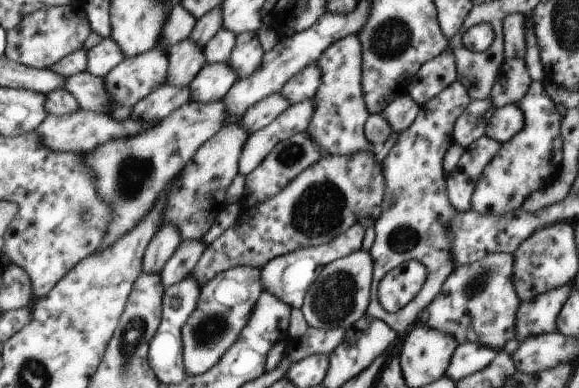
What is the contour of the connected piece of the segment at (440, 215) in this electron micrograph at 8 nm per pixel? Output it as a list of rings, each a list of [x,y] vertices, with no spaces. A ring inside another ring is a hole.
[[[458,80],[453,81],[442,93],[439,93],[434,99],[427,101],[425,105],[419,109],[419,114],[415,117],[415,121],[408,128],[398,135],[397,142],[382,163],[381,171],[383,171],[383,179],[385,181],[385,197],[381,205],[381,216],[377,219],[375,228],[375,244],[369,251],[373,261],[373,296],[369,303],[366,314],[371,315],[383,321],[390,329],[396,333],[407,333],[411,331],[419,320],[423,309],[439,296],[443,283],[447,277],[454,271],[454,261],[451,261],[451,243],[453,243],[453,235],[449,231],[449,221],[456,215],[457,210],[452,207],[446,193],[446,174],[443,161],[447,151],[454,143],[453,133],[454,126],[461,113],[467,109],[472,102],[467,89],[463,87]],[[416,260],[427,269],[427,280],[423,285],[419,294],[404,309],[397,313],[388,313],[379,302],[377,297],[378,284],[387,276],[395,267],[404,262]]]

